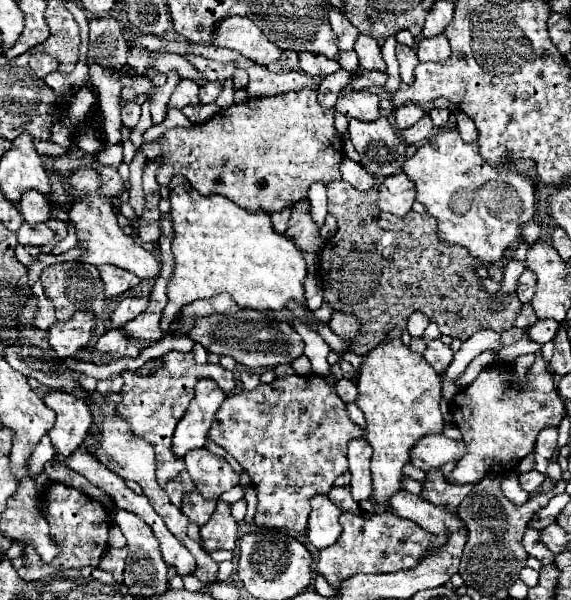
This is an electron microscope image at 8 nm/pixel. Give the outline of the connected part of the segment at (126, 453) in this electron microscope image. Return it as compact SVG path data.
M90 392L90 398L98 404L98 408L100 408L100 412L102 412L102 424L92 424L92 426L90 426L90 432L88 432L86 440L84 440L84 446L88 446L88 450L90 450L92 454L96 454L98 460L100 460L106 468L110 468L112 472L116 472L116 474L122 476L124 480L134 480L134 482L138 482L138 484L142 486L144 494L146 494L148 500L152 502L154 510L162 516L162 520L166 522L168 530L194 554L194 558L196 558L194 576L196 576L200 582L216 582L216 580L218 580L218 578L216 578L216 574L218 574L218 564L212 560L212 556L210 556L206 550L200 548L200 544L196 544L194 540L188 538L188 534L186 534L188 518L186 518L176 506L170 504L168 494L166 494L166 492L160 488L160 484L156 482L156 476L154 476L156 460L154 460L154 450L150 448L150 444L146 444L144 440L138 440L136 436L130 434L130 426L128 426L122 418L118 418L114 406L104 404L104 396L102 396L102 394Z

